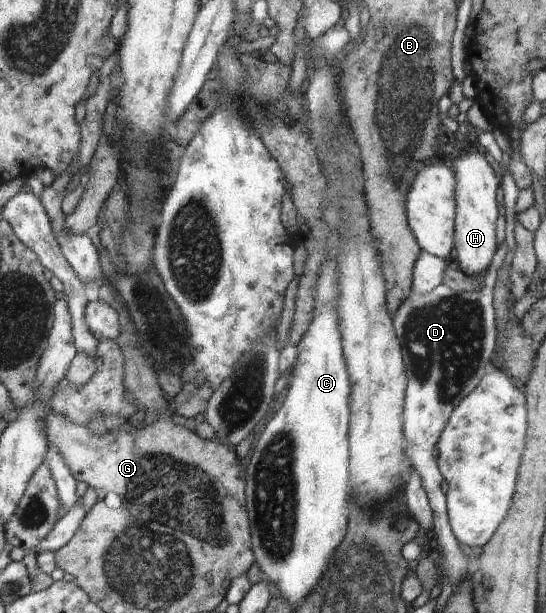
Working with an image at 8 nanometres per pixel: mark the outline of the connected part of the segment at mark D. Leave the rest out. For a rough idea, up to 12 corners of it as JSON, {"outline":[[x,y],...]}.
{"outline":[[411,288],[391,316],[408,377],[405,454],[454,593],[468,557],[434,448],[497,346],[493,290]]}

